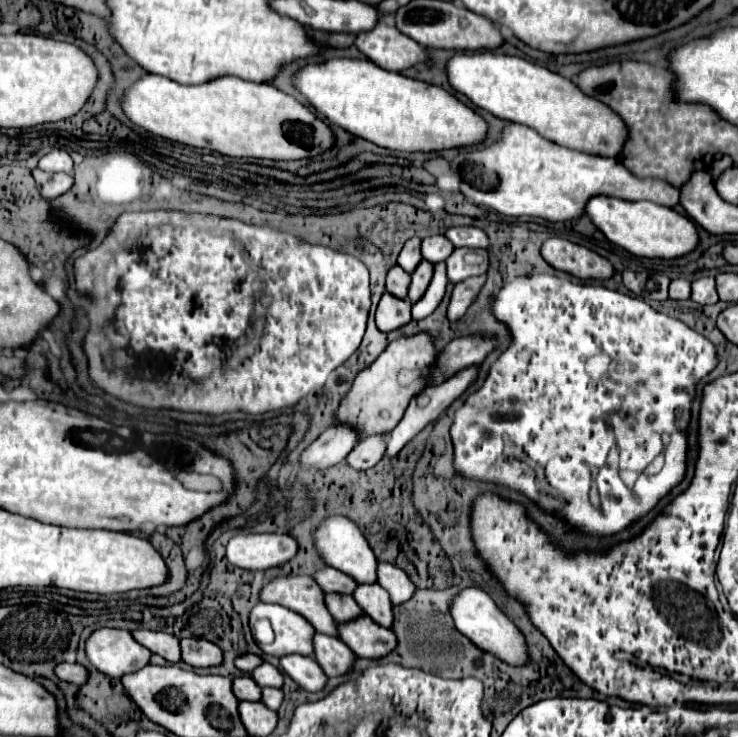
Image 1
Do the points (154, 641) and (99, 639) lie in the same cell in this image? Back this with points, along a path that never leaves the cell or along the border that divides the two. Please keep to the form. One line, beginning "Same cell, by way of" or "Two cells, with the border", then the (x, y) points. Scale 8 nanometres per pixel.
Two cells, with the border (132, 633), (136, 642), (139, 642), (153, 653)

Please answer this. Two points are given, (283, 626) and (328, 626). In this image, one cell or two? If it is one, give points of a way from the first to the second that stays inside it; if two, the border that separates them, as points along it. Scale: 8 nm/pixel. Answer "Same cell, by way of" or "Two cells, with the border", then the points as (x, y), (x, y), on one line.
Two cells, with the border (259, 601), (279, 604), (288, 608), (288, 610), (292, 610), (292, 612), (297, 612), (300, 616), (304, 616), (308, 622), (312, 623), (317, 633)

